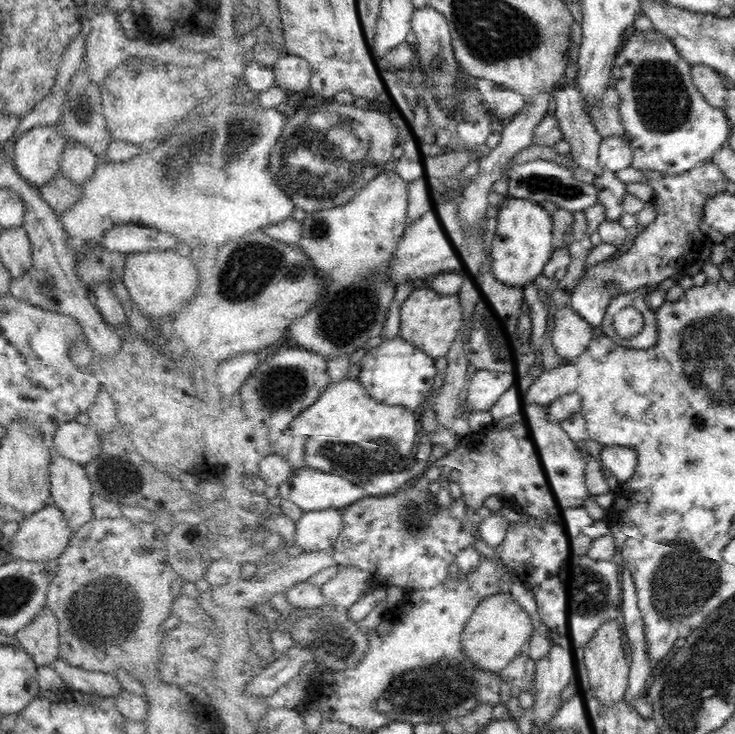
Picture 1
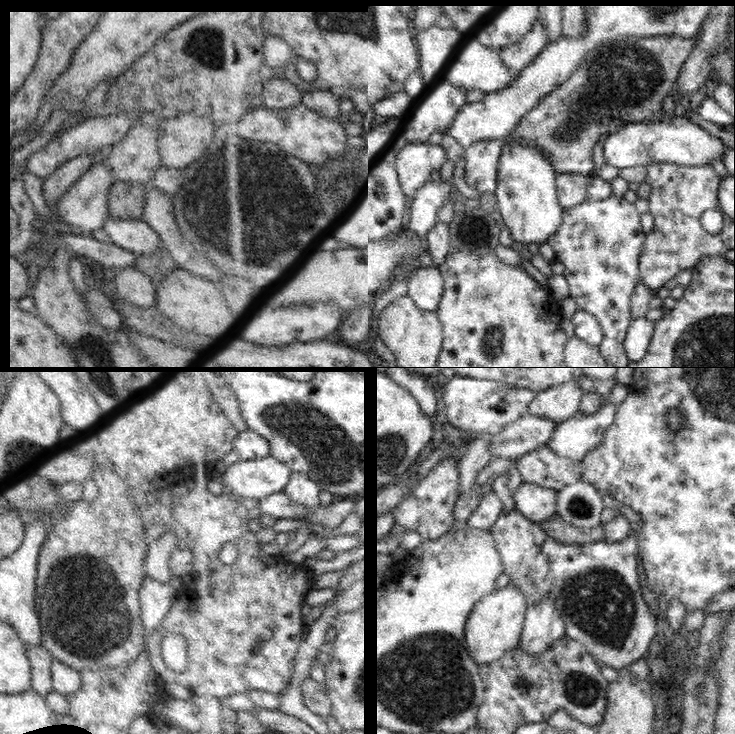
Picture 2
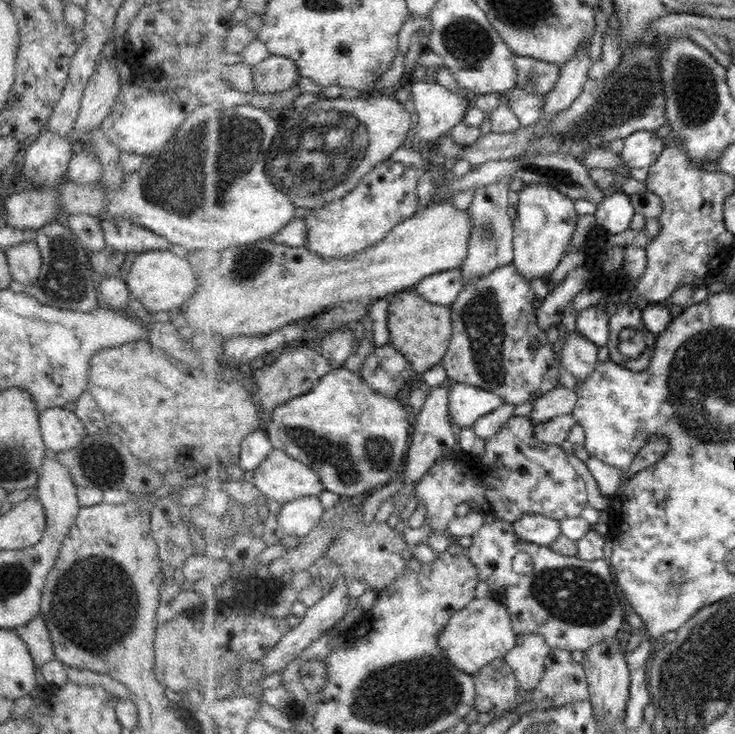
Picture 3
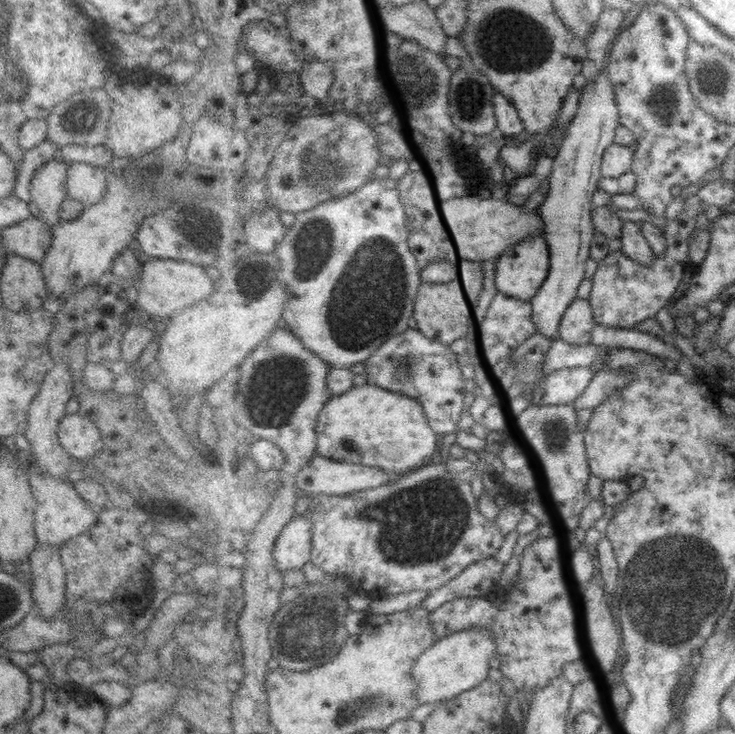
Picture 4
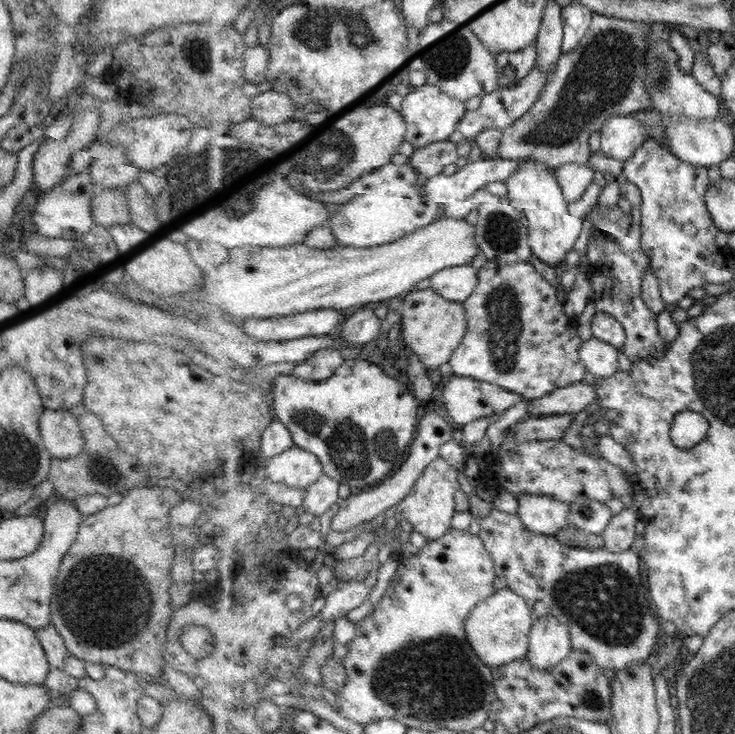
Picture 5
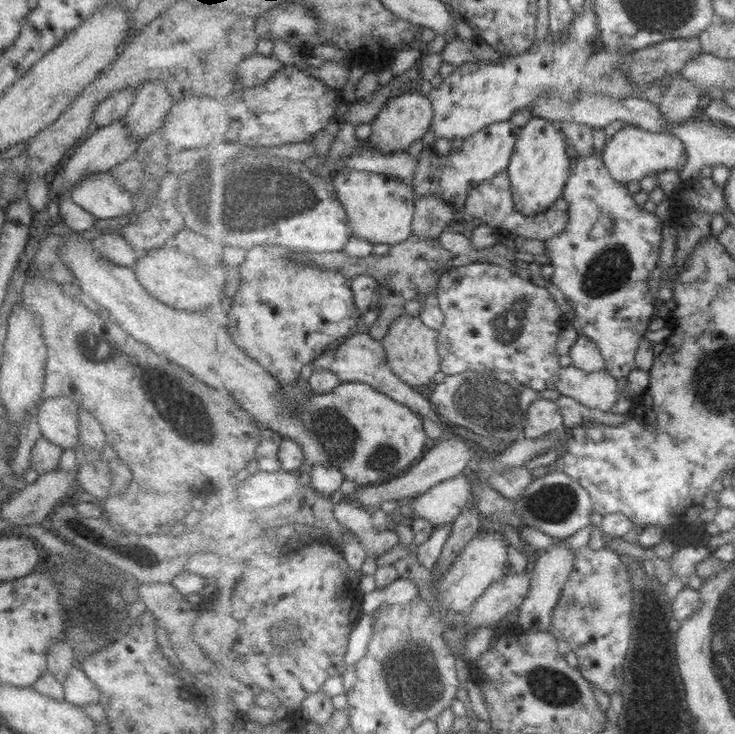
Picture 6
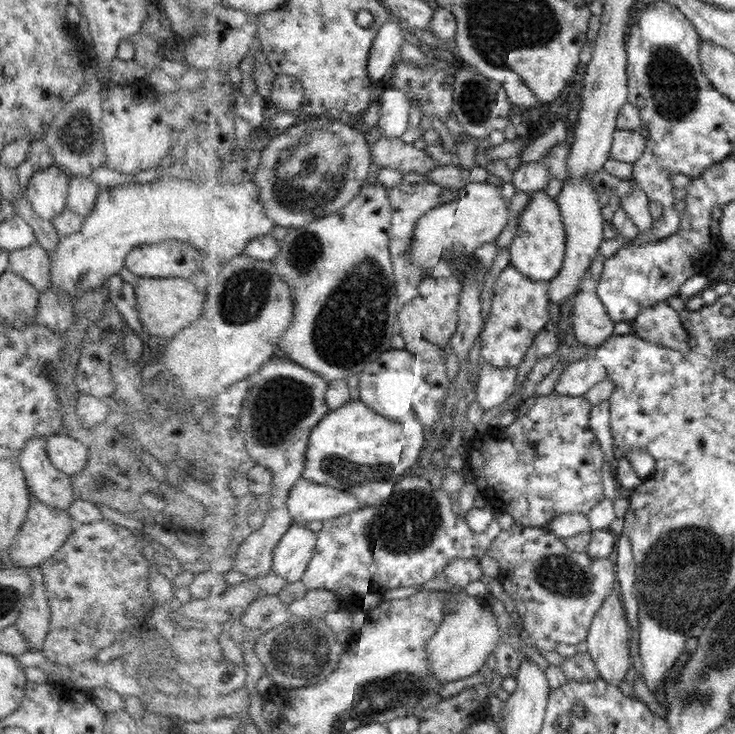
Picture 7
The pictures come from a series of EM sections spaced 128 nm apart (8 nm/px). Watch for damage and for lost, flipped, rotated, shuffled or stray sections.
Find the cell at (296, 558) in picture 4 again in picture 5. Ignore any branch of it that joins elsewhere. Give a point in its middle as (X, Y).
(319, 498)

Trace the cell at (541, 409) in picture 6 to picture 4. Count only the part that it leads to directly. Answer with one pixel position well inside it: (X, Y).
(566, 386)

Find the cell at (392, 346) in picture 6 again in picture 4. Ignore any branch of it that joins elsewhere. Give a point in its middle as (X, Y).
(442, 314)

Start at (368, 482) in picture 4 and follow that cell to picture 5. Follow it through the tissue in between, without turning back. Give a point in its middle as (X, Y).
(296, 467)

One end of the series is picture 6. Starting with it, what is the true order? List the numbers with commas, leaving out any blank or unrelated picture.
6, 2, 5, 3, 1, 7, 4

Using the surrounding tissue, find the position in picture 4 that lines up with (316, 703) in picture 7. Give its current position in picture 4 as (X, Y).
(323, 688)

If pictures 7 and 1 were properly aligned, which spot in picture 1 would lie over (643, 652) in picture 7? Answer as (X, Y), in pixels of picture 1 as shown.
(642, 654)

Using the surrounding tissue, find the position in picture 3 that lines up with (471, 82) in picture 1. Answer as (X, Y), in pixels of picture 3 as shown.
(504, 63)

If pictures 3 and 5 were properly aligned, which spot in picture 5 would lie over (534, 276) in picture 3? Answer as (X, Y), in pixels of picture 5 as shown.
(550, 276)

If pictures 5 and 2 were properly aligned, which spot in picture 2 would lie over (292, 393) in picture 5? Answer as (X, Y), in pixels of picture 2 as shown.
(263, 396)

